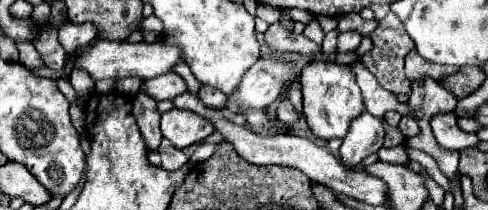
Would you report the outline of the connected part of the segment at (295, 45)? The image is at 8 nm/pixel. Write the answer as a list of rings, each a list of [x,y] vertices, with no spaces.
[[[279,22],[271,24],[271,28],[265,32],[265,42],[273,50],[279,50],[279,52],[295,52],[295,54],[303,54],[303,56],[311,56],[311,54],[321,52],[319,44],[311,42],[303,34],[287,32]]]

